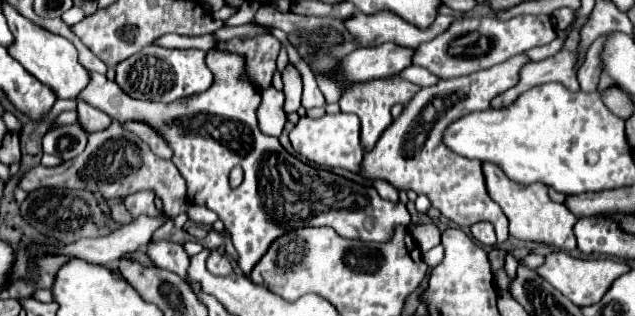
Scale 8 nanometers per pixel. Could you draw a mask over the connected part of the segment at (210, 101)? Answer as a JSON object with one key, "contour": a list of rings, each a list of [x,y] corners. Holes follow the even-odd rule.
{"contour":[[[219,50],[207,52],[207,66],[211,68],[215,82],[207,92],[195,94],[191,98],[181,98],[179,102],[161,104],[161,102],[139,102],[135,98],[127,98],[123,90],[119,90],[117,82],[107,80],[107,76],[89,72],[89,84],[79,94],[79,100],[85,100],[87,104],[103,110],[111,118],[119,122],[127,120],[143,120],[149,122],[173,148],[173,164],[179,168],[181,176],[187,182],[187,194],[193,198],[195,204],[207,206],[213,210],[225,224],[225,230],[231,234],[231,238],[237,238],[235,250],[239,254],[239,266],[245,272],[245,276],[251,274],[255,262],[263,258],[263,254],[269,250],[269,246],[283,234],[299,228],[319,228],[329,226],[333,228],[341,238],[357,238],[363,242],[389,242],[393,236],[395,226],[409,226],[409,212],[405,204],[401,202],[389,202],[383,200],[375,188],[361,186],[345,180],[341,176],[335,176],[327,170],[317,170],[299,158],[291,156],[277,138],[265,136],[257,126],[257,108],[261,104],[261,94],[243,78],[243,58],[239,54],[227,54]],[[233,166],[243,166],[245,178],[239,188],[229,186],[229,172]]]}

